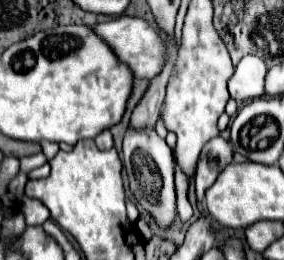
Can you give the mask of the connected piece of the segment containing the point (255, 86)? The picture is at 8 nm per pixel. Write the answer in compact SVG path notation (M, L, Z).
M244 56L236 66L232 80L228 82L228 92L238 104L264 96L268 66L260 56Z

